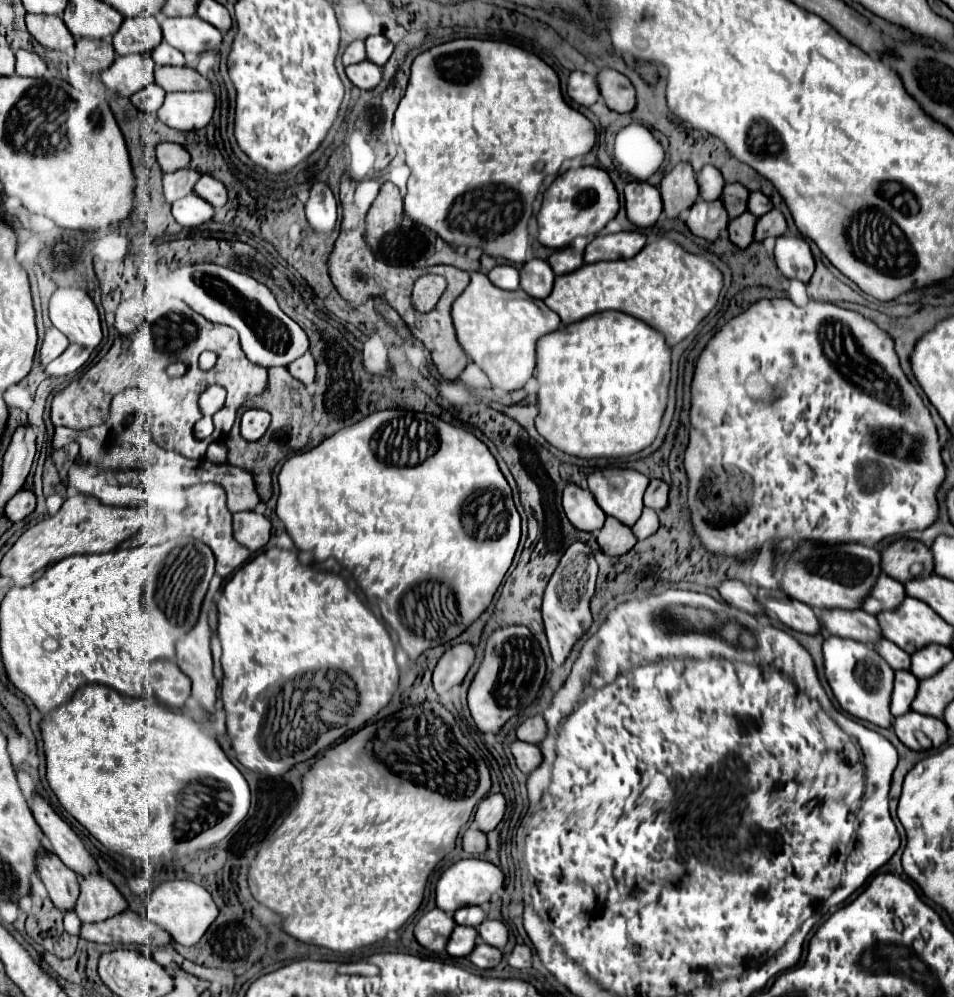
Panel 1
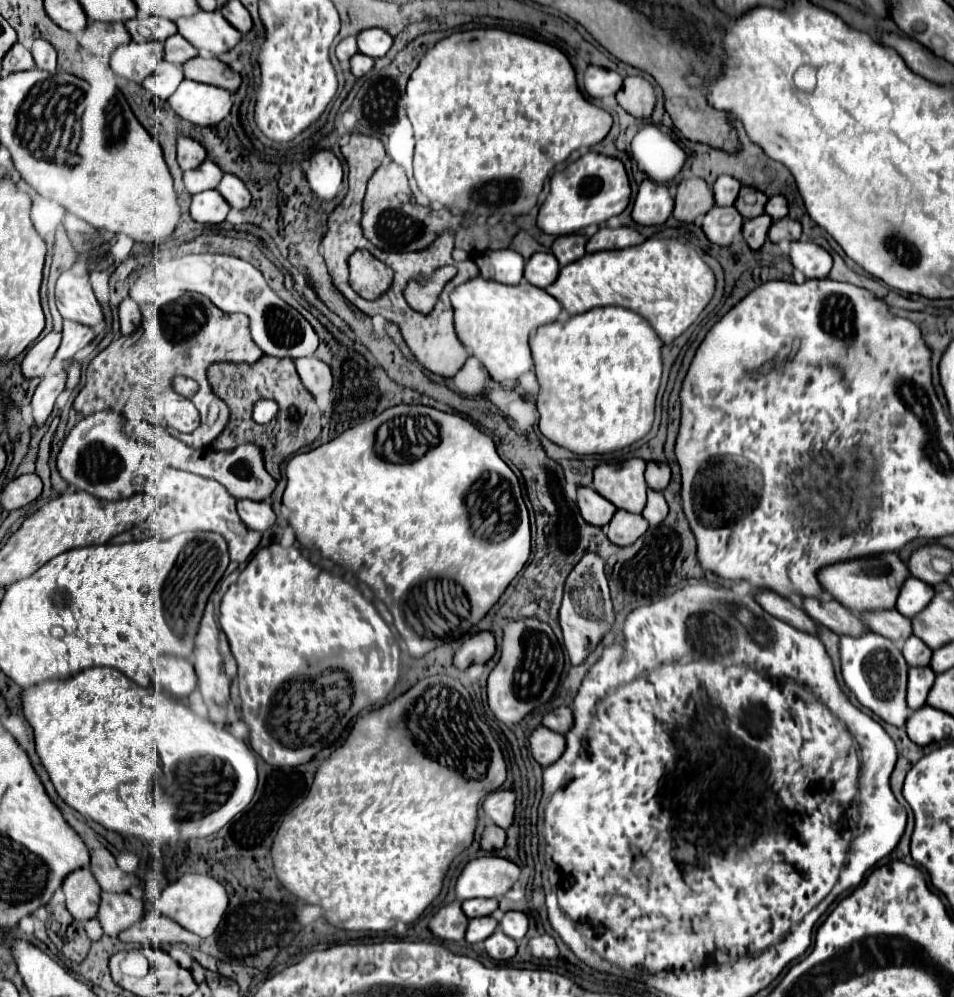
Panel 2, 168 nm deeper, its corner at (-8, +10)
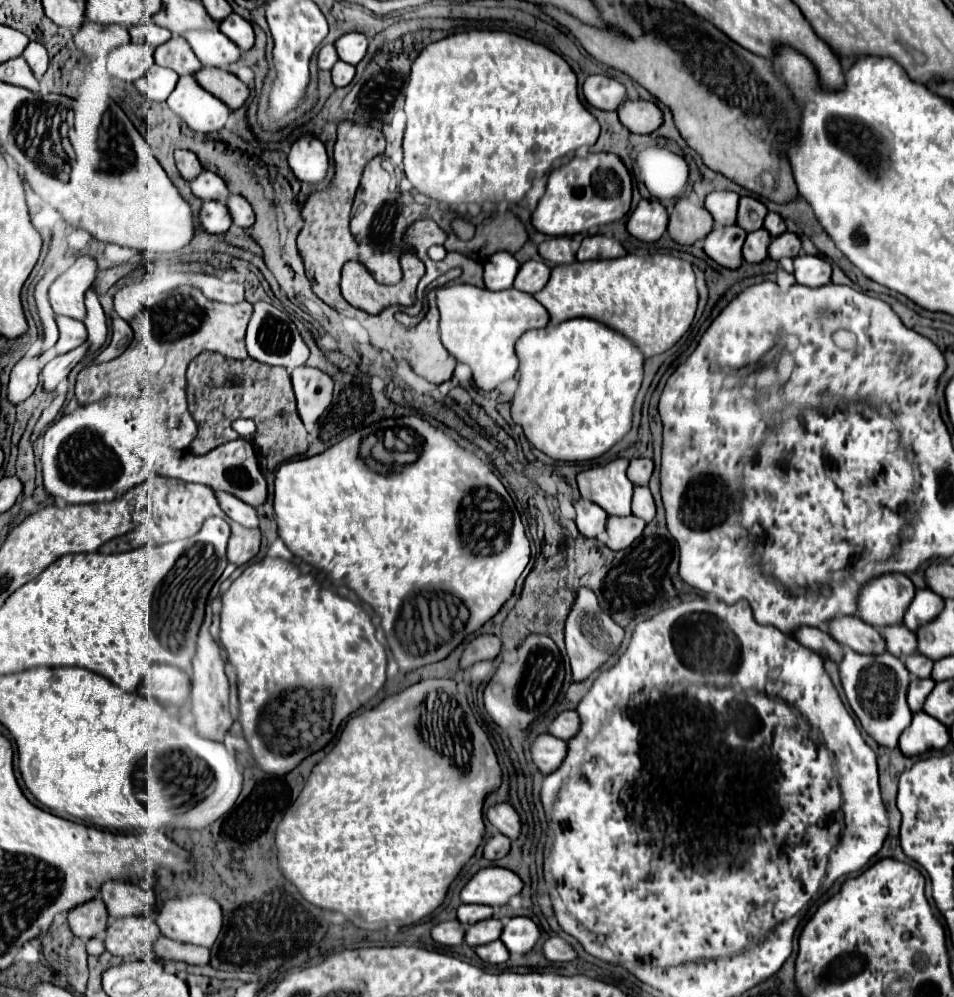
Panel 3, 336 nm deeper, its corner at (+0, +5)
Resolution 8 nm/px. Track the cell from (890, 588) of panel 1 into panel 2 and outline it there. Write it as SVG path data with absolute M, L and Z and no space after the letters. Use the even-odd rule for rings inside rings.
M909 577L899 593L899 599L897 599L897 611L905 617L911 617L911 615L917 615L921 611L921 607L925 609L927 603L933 599L935 591L929 583L921 581L921 579L915 579L915 577Z

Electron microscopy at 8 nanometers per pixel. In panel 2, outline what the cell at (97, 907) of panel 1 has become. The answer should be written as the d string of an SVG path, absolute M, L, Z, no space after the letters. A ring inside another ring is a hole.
M101 893L101 907L97 919L105 935L117 937L121 931L129 929L133 923L139 923L145 915L143 901L135 899L129 893Z

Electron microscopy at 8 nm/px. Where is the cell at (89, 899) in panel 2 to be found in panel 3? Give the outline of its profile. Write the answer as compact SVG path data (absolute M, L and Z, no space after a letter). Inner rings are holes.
M101 898L87 900L85 904L79 904L77 908L71 908L69 914L69 926L75 936L81 940L89 940L93 936L99 936L107 926L107 908Z

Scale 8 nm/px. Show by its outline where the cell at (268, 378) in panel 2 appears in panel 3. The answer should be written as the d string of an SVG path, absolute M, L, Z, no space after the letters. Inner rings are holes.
M203 352L187 368L187 400L189 400L189 412L199 426L199 434L191 444L193 454L205 454L229 440L235 440L237 432L233 430L231 424L239 418L251 418L257 426L255 436L251 438L251 444L257 452L261 470L275 470L281 462L307 452L307 430L305 430L305 426L299 418L299 412L295 408L291 378L289 378L287 370L281 366L267 366L253 358L229 360L215 352Z

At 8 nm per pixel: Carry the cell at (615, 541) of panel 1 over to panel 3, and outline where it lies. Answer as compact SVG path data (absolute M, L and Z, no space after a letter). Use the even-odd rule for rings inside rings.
M609 516L607 520L607 546L611 550L623 550L641 536L645 522L637 516Z

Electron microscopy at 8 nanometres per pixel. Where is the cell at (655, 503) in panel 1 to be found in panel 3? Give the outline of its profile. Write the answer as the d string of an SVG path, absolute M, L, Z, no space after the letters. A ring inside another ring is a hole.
M649 458L631 460L627 476L635 486L647 486L651 474L653 474L653 460L649 460Z

